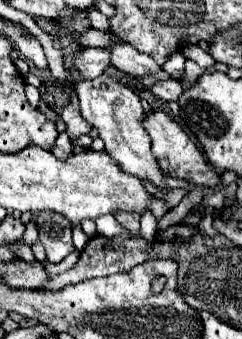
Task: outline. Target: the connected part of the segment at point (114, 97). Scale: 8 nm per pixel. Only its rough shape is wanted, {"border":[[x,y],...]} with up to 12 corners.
{"border":[[109,74],[85,80],[81,116],[127,172],[167,190],[139,96]]}

